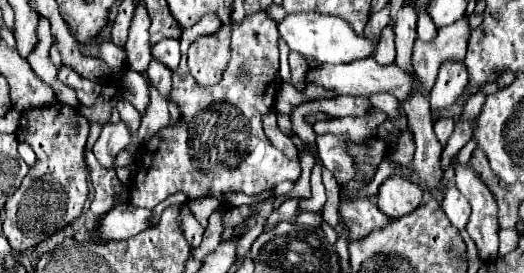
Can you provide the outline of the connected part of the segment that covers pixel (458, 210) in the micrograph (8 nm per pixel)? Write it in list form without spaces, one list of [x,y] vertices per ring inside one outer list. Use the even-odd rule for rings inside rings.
[[[456,187],[446,189],[442,209],[456,229],[466,229],[466,223],[470,217],[470,205],[468,205],[468,199],[458,193]]]

